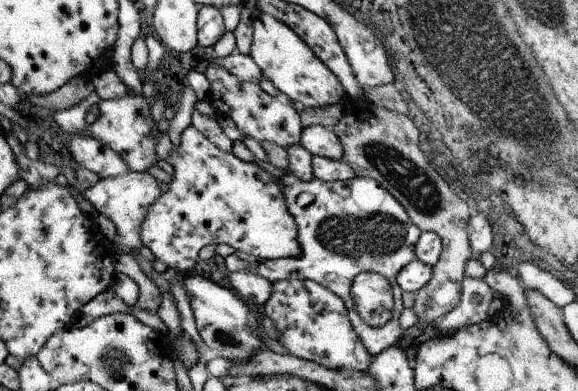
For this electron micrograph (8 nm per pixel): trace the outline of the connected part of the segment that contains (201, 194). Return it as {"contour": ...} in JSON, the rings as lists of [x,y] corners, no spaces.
{"contour":[[[191,124],[182,132],[180,144],[173,148],[167,162],[173,171],[170,189],[149,207],[140,230],[143,246],[147,246],[167,268],[179,275],[189,274],[199,261],[198,254],[203,247],[221,243],[263,260],[295,257],[299,254],[298,225],[283,195],[282,182],[260,168],[255,161],[247,162],[233,151],[220,150]]]}

